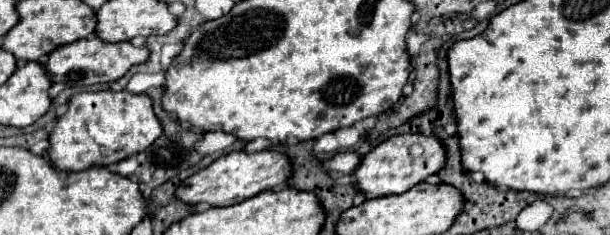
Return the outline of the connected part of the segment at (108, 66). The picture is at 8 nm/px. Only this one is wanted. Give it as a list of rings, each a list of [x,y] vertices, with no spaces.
[[[90,35],[86,39],[58,47],[54,53],[48,55],[48,61],[44,65],[54,83],[66,83],[70,87],[90,87],[96,83],[112,83],[124,77],[132,65],[146,63],[148,57],[150,57],[150,49],[144,45],[136,47],[130,41],[108,43],[96,35]]]

